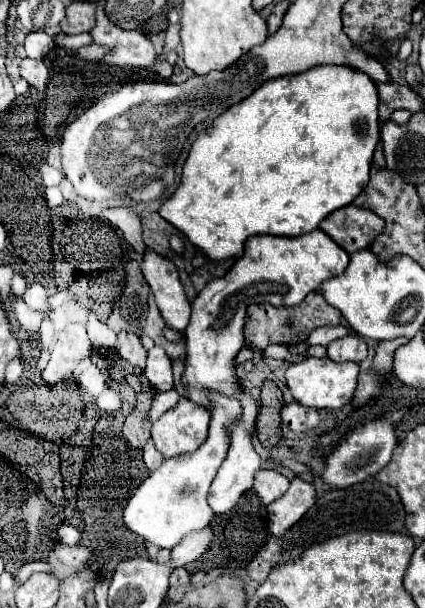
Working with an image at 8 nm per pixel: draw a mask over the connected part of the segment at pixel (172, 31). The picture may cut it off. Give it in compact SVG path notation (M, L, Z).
M171 24L167 28L167 36L165 36L165 46L163 46L163 52L159 54L159 60L165 60L165 54L175 50L179 44L179 24Z

